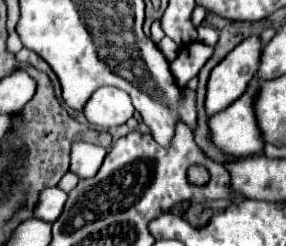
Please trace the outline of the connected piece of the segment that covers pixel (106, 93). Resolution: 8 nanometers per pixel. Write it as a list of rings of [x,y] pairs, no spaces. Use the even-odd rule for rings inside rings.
[[[100,87],[84,107],[86,119],[100,127],[112,129],[126,123],[134,115],[130,95],[118,87]]]

